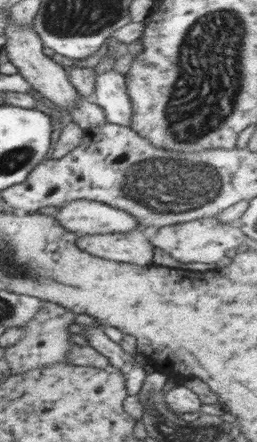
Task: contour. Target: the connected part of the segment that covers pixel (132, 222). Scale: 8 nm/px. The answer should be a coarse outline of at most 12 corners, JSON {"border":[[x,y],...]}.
{"border":[[95,200],[57,208],[79,236],[144,228],[132,214]]}

